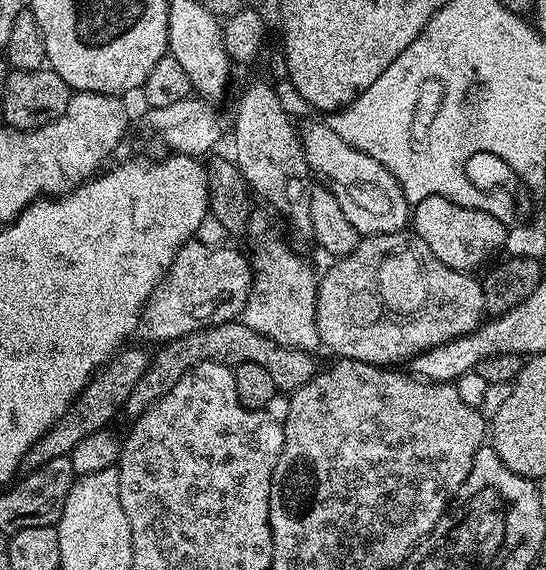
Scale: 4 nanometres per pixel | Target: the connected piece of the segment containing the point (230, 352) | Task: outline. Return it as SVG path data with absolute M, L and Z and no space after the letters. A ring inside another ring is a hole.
M232 322L229 324L212 324L209 328L202 328L196 332L185 334L176 340L166 341L163 348L151 357L151 365L141 374L141 382L133 386L133 394L129 394L125 405L126 415L137 418L147 408L151 408L175 383L196 368L198 364L203 364L206 360L212 360L218 364L234 366L241 362L257 362L257 366L265 366L269 374L273 374L273 382L276 389L290 394L296 388L310 382L317 371L315 356L310 352L296 352L290 348L283 348L279 344L274 344L269 338L257 334L248 324L242 322Z

